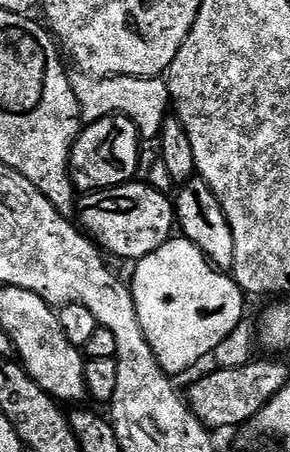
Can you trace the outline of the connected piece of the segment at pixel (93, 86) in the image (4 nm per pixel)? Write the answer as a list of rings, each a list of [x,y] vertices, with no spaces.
[[[79,73],[71,76],[72,88],[80,102],[80,114],[85,124],[97,123],[111,115],[124,115],[136,126],[141,140],[155,140],[170,115],[168,85],[163,78],[155,79],[94,79]]]

